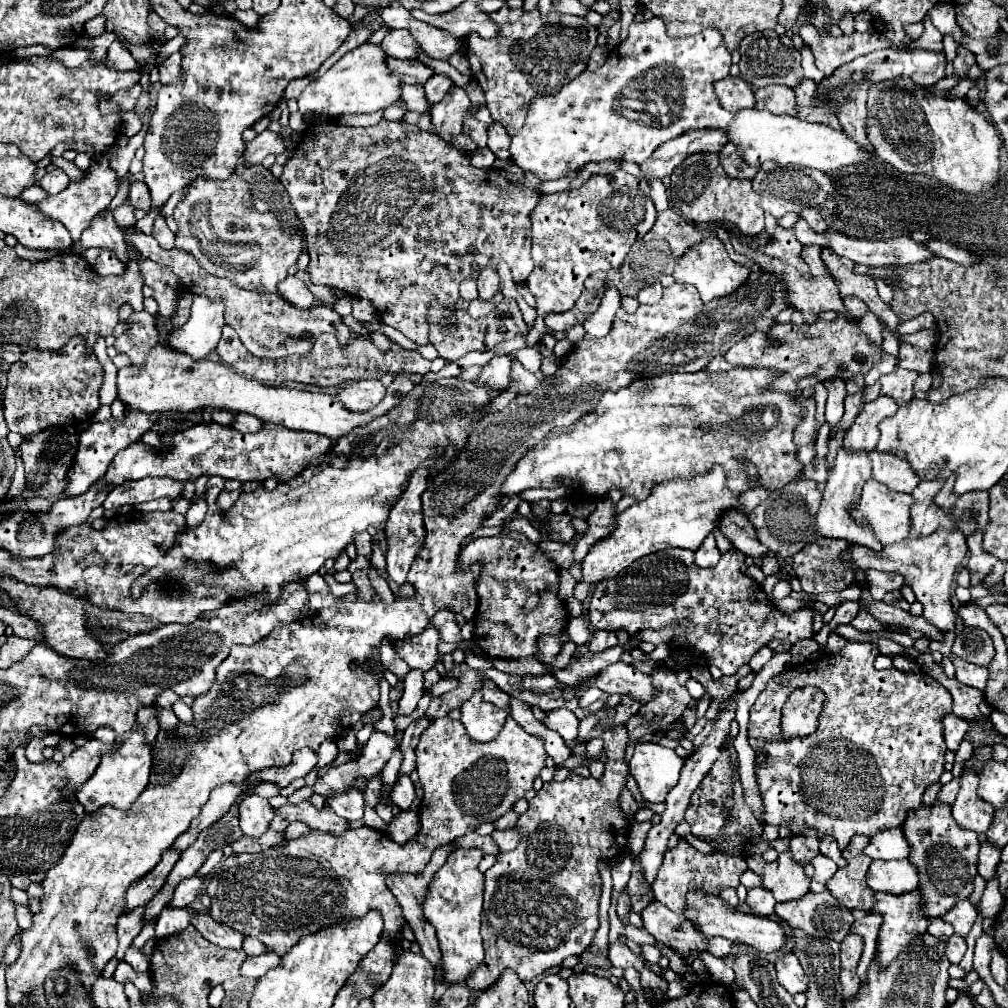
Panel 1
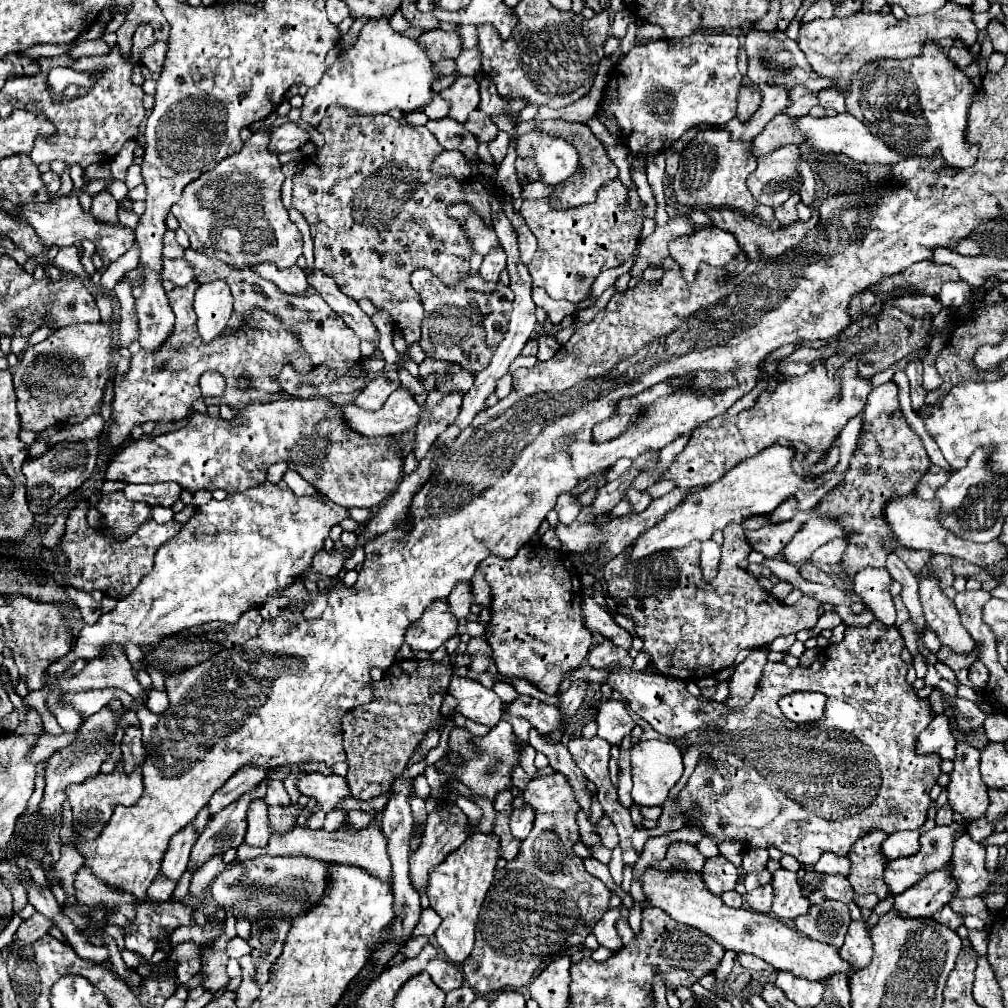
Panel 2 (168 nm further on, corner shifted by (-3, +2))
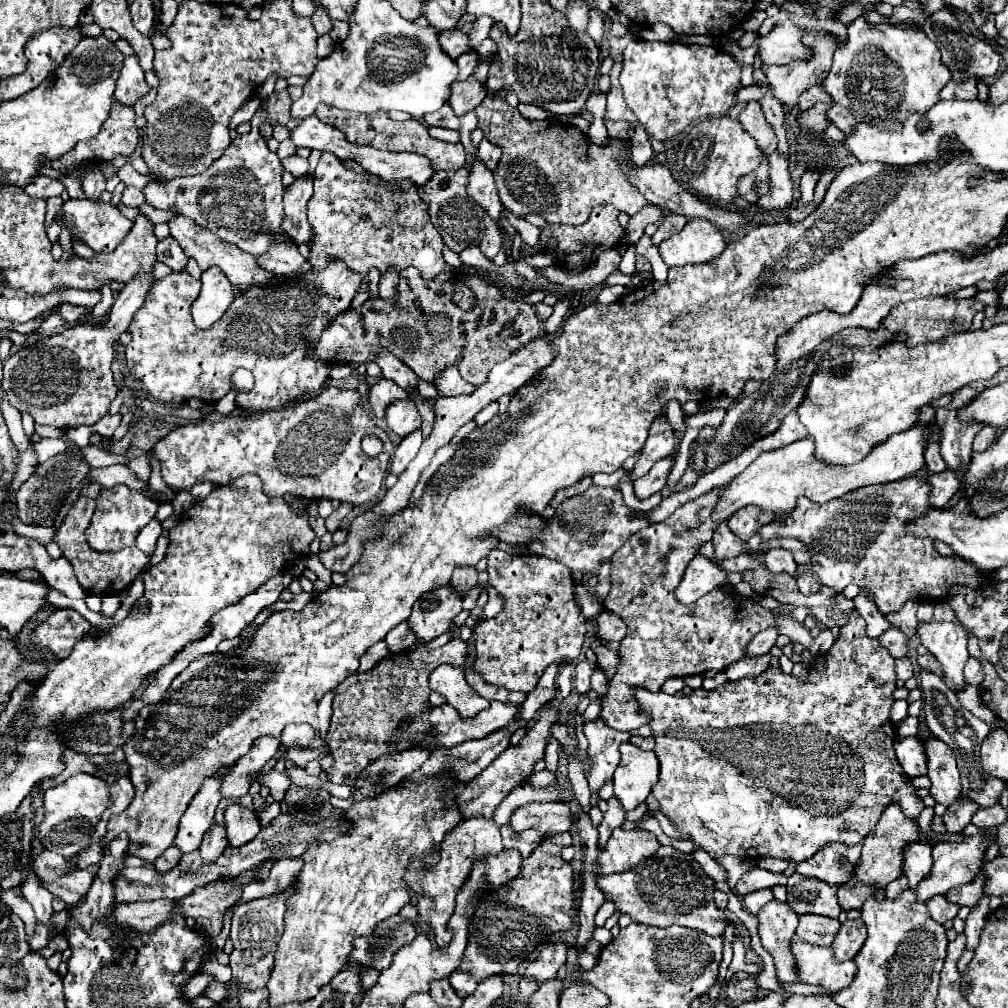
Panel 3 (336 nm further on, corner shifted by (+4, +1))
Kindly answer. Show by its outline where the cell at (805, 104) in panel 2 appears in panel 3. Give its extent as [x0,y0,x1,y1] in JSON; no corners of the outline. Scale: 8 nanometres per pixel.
[798,84,832,110]

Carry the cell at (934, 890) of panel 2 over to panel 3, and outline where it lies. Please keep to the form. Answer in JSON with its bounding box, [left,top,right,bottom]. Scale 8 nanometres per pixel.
[916,834,994,902]

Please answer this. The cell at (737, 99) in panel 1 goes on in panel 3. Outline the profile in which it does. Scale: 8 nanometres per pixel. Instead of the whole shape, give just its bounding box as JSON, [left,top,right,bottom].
[738,102,778,154]

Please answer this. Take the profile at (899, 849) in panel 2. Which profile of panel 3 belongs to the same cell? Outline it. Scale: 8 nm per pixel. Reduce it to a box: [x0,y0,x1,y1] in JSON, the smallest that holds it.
[904,844,932,890]

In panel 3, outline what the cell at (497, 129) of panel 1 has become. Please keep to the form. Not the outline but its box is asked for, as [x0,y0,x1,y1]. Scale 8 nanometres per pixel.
[478,138,502,170]

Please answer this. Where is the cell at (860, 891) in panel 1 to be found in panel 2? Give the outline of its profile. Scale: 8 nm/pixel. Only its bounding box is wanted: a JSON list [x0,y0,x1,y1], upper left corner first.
[847,831,889,899]

